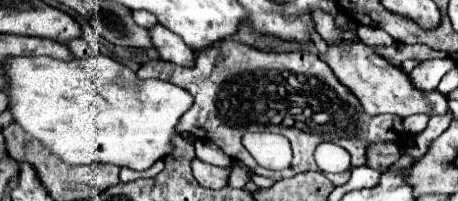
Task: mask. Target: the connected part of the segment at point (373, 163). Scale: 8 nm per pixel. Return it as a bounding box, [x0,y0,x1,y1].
[367,141,403,171]

